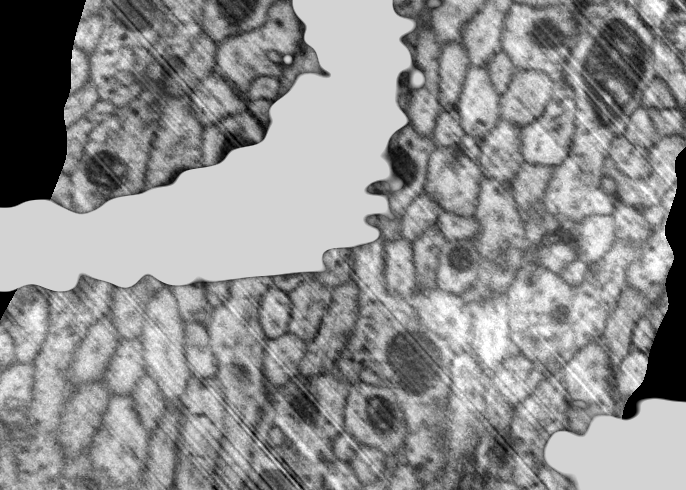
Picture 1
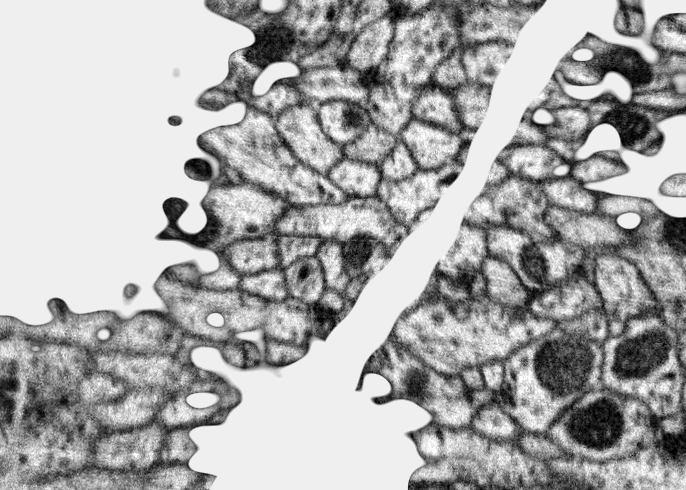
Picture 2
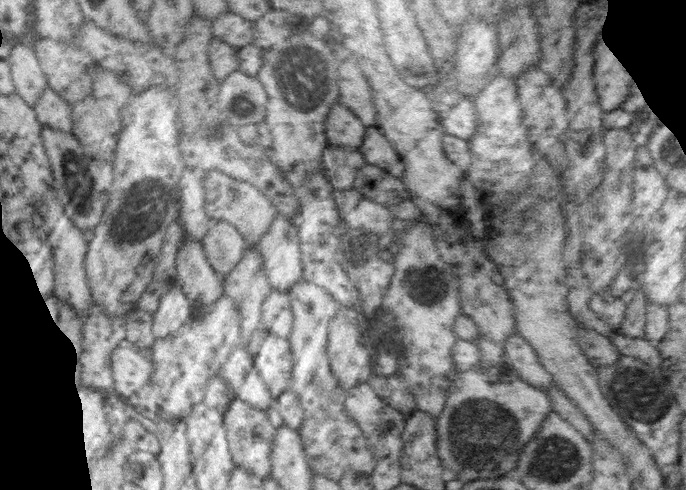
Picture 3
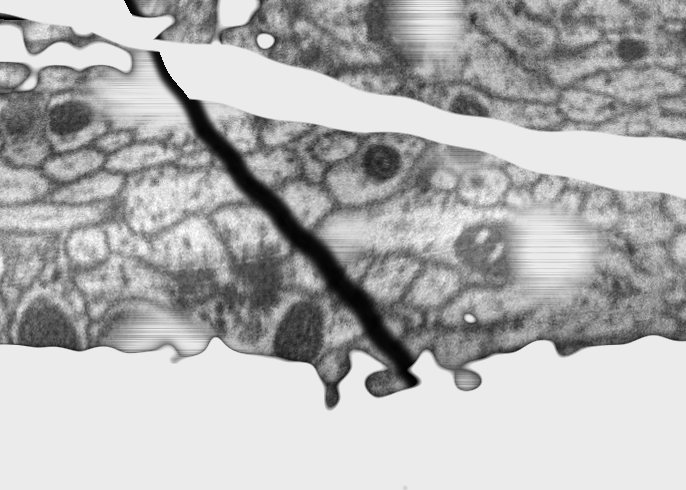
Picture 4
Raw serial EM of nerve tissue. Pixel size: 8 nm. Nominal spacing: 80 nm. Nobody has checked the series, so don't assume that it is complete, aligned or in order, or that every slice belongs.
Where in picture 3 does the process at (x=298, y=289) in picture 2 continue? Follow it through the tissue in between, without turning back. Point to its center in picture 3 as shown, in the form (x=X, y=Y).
(x=375, y=182)

